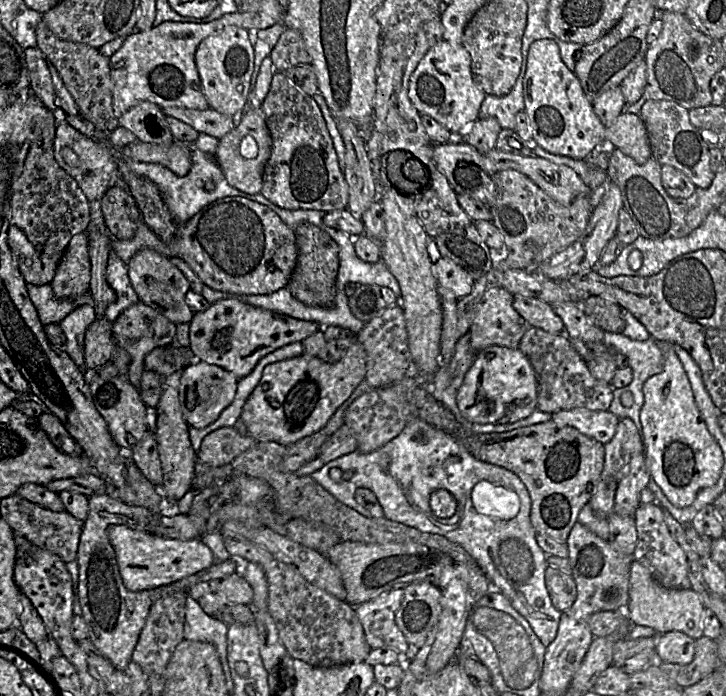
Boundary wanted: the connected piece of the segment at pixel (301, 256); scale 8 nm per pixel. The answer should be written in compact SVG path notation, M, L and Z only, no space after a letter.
M303 222L294 229L297 261L287 287L292 296L305 305L329 309L335 304L336 279L339 270L339 245L316 225Z

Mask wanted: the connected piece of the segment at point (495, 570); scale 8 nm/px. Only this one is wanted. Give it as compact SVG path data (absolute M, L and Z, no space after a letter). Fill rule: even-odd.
M410 417L403 430L377 450L368 453L362 453L358 450L352 451L329 461L309 476L338 501L364 517L370 517L370 512L360 505L354 497L358 487L367 488L375 494L385 518L422 532L442 535L449 541L458 544L474 558L492 588L501 592L512 607L526 618L545 646L551 644L556 638L562 612L553 606L545 585L545 570L548 564L546 553L536 541L537 533L530 520L531 498L529 492L513 472L476 459L460 440L419 418ZM450 456L456 456L459 460L445 467L445 461ZM332 468L341 470L342 480L334 480L330 476L329 472ZM437 489L448 490L456 499L457 510L453 516L438 518L432 513L429 498L431 493ZM528 606L533 607L535 611L529 613Z

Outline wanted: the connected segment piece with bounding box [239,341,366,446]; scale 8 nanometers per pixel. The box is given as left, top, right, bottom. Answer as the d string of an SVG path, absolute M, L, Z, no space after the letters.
M353 342L335 363L326 363L317 356L301 354L299 356L273 362L264 367L261 379L247 398L240 419L247 433L258 442L273 441L289 446L326 426L336 409L351 395L354 389L365 380L366 356L363 347Z

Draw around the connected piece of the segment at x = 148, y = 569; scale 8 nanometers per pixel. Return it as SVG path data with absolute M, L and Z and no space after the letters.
M118 524L109 525L106 533L115 551L123 584L130 591L164 586L215 563L212 551L200 538L190 540L164 538Z

